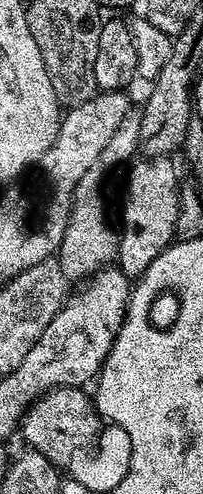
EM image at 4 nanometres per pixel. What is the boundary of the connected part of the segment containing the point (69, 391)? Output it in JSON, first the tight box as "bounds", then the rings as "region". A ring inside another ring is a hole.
{"bounds":[19,386,103,471],"region":[[[59,386],[55,390],[48,390],[31,403],[21,418],[19,434],[25,437],[24,445],[30,450],[38,450],[54,466],[66,471],[72,468],[72,455],[76,453],[77,446],[85,442],[85,434],[91,434],[103,424],[95,413],[94,401],[85,392],[80,386]]]}

